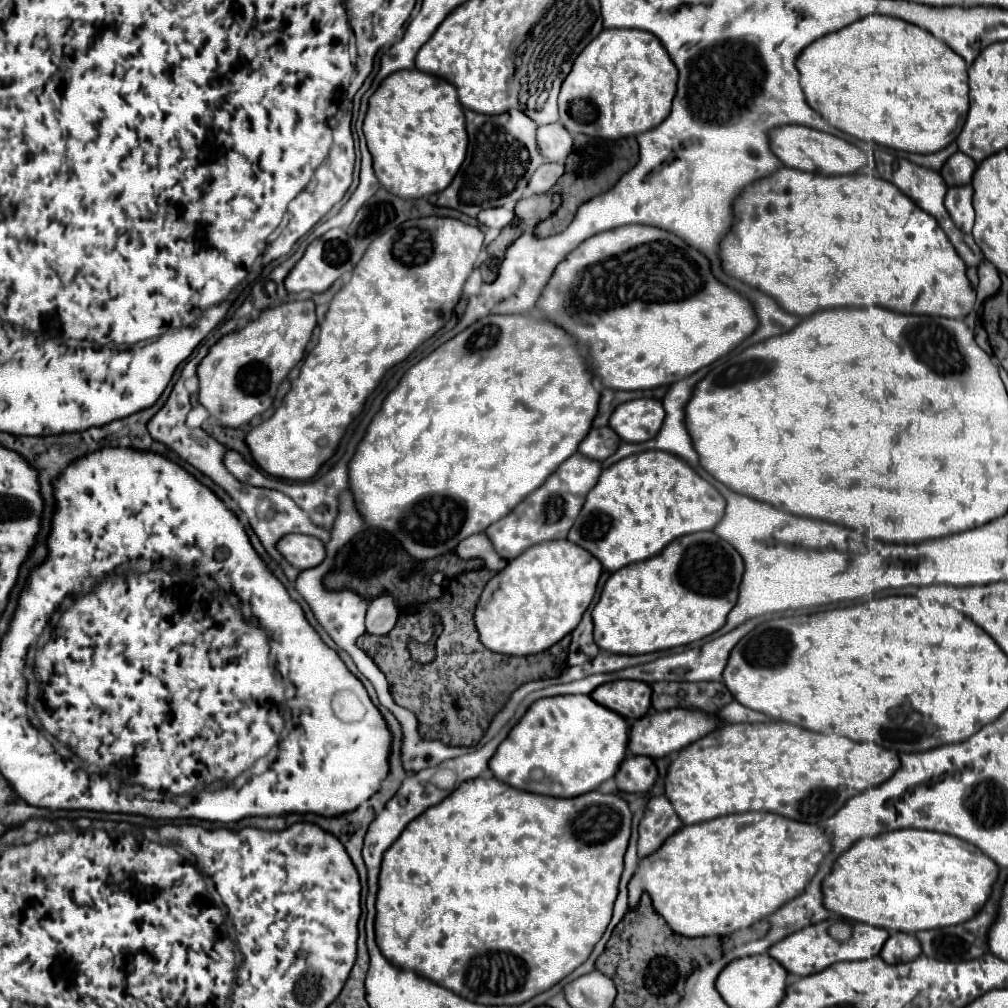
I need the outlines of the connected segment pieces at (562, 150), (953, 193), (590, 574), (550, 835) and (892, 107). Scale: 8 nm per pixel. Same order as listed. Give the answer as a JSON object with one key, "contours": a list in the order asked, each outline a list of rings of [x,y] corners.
{"contours":[[[[550,123],[550,125],[538,127],[536,141],[538,141],[540,155],[552,163],[564,163],[566,155],[570,153],[570,147],[572,147],[572,137],[560,123]]],[[[960,185],[960,187],[950,187],[946,197],[944,197],[944,207],[950,213],[954,225],[962,233],[970,233],[974,225],[974,209],[972,209],[972,187],[970,185]]],[[[570,541],[538,543],[498,572],[485,586],[474,623],[484,647],[504,655],[534,655],[574,631],[594,599],[602,565]]],[[[470,779],[462,783],[454,793],[450,793],[442,803],[426,809],[422,815],[418,815],[418,819],[406,825],[406,831],[402,831],[402,835],[384,853],[376,895],[376,943],[382,955],[394,967],[414,971],[416,975],[438,983],[472,1003],[520,1005],[554,987],[578,965],[582,965],[594,949],[594,943],[598,943],[598,939],[606,931],[612,915],[612,905],[618,895],[618,879],[622,875],[622,859],[630,839],[630,825],[632,813],[628,809],[628,803],[618,795],[590,791],[574,799],[558,799],[524,793],[500,783],[498,779]]],[[[870,15],[832,31],[810,43],[798,55],[796,67],[806,103],[830,119],[832,127],[862,141],[908,153],[936,153],[958,137],[966,119],[968,77],[964,59],[932,33],[896,17]]]]}

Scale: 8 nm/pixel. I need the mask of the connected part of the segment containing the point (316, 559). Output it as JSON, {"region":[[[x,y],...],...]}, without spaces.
{"region":[[[284,535],[276,549],[296,569],[316,567],[324,559],[324,543],[308,535]]]}

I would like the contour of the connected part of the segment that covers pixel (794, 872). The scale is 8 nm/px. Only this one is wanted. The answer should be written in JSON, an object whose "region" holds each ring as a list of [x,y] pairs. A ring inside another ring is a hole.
{"region":[[[738,813],[710,819],[706,823],[682,825],[670,835],[658,851],[638,861],[638,867],[628,883],[630,905],[636,907],[642,893],[648,893],[654,911],[666,917],[670,929],[686,937],[730,935],[738,929],[774,913],[786,901],[798,897],[812,875],[818,871],[820,861],[830,851],[826,833],[818,825],[798,823],[774,813]]]}

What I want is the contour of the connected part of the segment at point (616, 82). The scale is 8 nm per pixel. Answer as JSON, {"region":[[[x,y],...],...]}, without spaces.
{"region":[[[604,29],[574,61],[558,95],[560,123],[572,133],[622,139],[658,127],[670,113],[678,71],[662,43],[640,29]]]}

